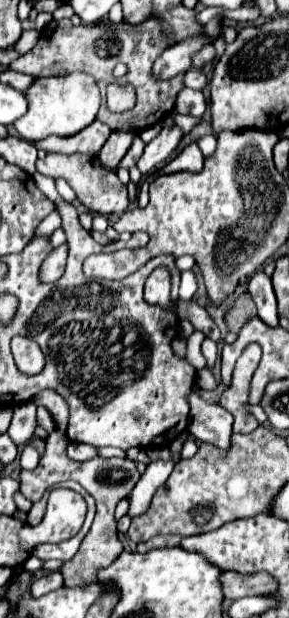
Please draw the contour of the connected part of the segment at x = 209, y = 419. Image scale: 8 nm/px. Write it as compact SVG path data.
M192 385L192 393L188 393L190 405L190 433L194 433L200 441L214 443L222 449L230 447L232 435L232 415L226 409L216 407L200 397L200 387Z

